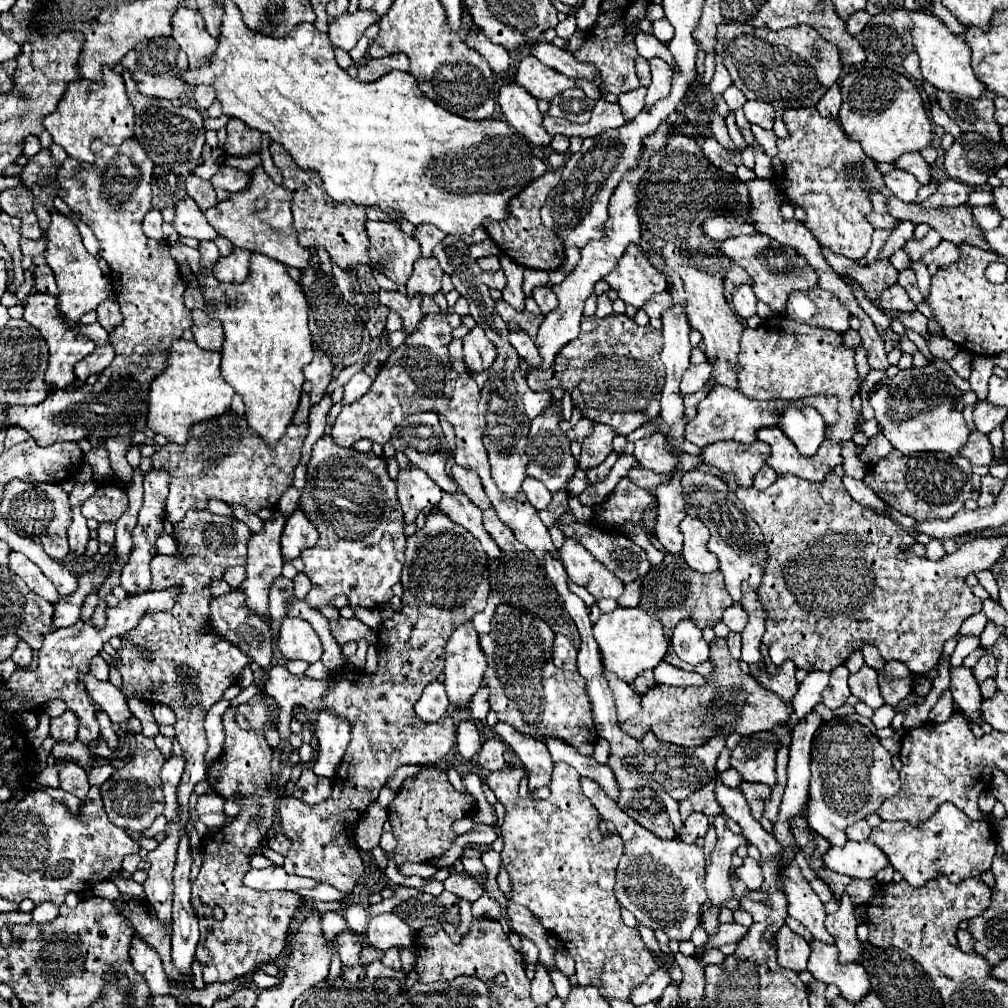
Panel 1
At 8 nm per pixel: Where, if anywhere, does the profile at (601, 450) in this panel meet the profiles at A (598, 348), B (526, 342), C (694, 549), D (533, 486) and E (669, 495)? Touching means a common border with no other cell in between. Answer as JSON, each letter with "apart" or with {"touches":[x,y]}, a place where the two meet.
{"A":{"touches":[605,424]},"B":"apart","C":"apart","D":"apart","E":"apart"}

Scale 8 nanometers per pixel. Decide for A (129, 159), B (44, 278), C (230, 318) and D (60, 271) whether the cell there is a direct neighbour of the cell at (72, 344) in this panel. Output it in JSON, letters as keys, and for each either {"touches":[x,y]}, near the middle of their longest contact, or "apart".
{"A":{"touches":[63,387]},"B":{"touches":[46,293]},"C":"apart","D":{"touches":[57,304]}}

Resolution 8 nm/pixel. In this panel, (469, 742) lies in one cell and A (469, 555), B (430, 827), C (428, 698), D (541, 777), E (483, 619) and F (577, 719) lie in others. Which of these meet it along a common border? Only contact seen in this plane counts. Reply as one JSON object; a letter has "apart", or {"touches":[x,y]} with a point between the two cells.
{"A":{"touches":[455,734]},"B":"apart","C":"apart","D":"apart","E":"apart","F":"apart"}

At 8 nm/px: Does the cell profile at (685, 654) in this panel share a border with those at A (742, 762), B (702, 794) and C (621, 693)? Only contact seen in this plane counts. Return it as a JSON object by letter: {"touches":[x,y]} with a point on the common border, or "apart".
{"A":"apart","B":"apart","C":"apart"}

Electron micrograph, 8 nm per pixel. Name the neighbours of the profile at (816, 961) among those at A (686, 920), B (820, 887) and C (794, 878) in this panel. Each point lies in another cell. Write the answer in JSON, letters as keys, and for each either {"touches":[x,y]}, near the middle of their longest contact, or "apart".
{"A":"apart","B":"apart","C":{"touches":[824,941]}}

